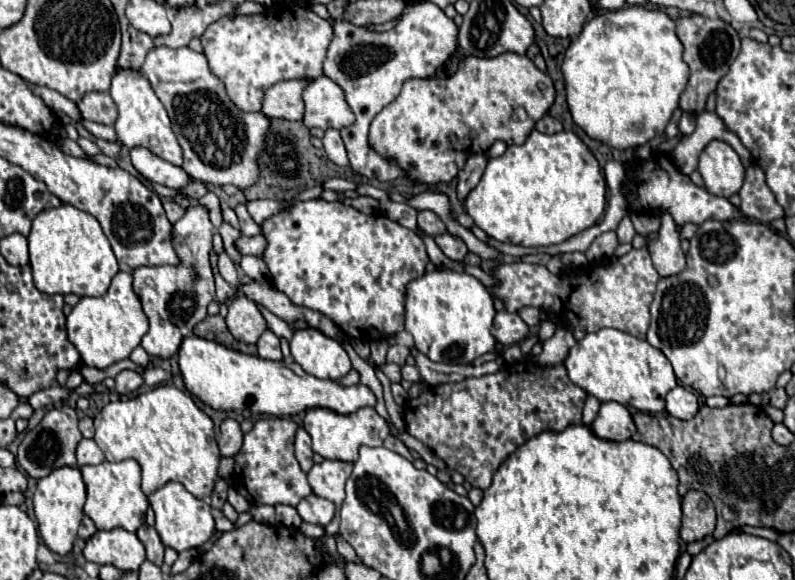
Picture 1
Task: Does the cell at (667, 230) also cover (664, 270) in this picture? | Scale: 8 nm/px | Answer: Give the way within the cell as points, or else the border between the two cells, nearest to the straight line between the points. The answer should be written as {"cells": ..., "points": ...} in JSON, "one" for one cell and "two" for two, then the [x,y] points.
{"cells":"one","points":[[668,261]]}

